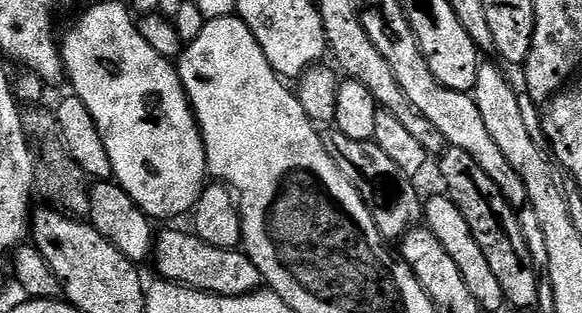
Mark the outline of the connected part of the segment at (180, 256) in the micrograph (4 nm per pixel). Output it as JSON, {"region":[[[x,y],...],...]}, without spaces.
{"region":[[[172,229],[155,238],[154,261],[156,257],[156,269],[164,276],[161,278],[165,282],[196,289],[199,293],[210,293],[213,297],[247,297],[261,288],[260,273],[246,254],[236,249],[207,245],[199,237],[188,233]]]}

